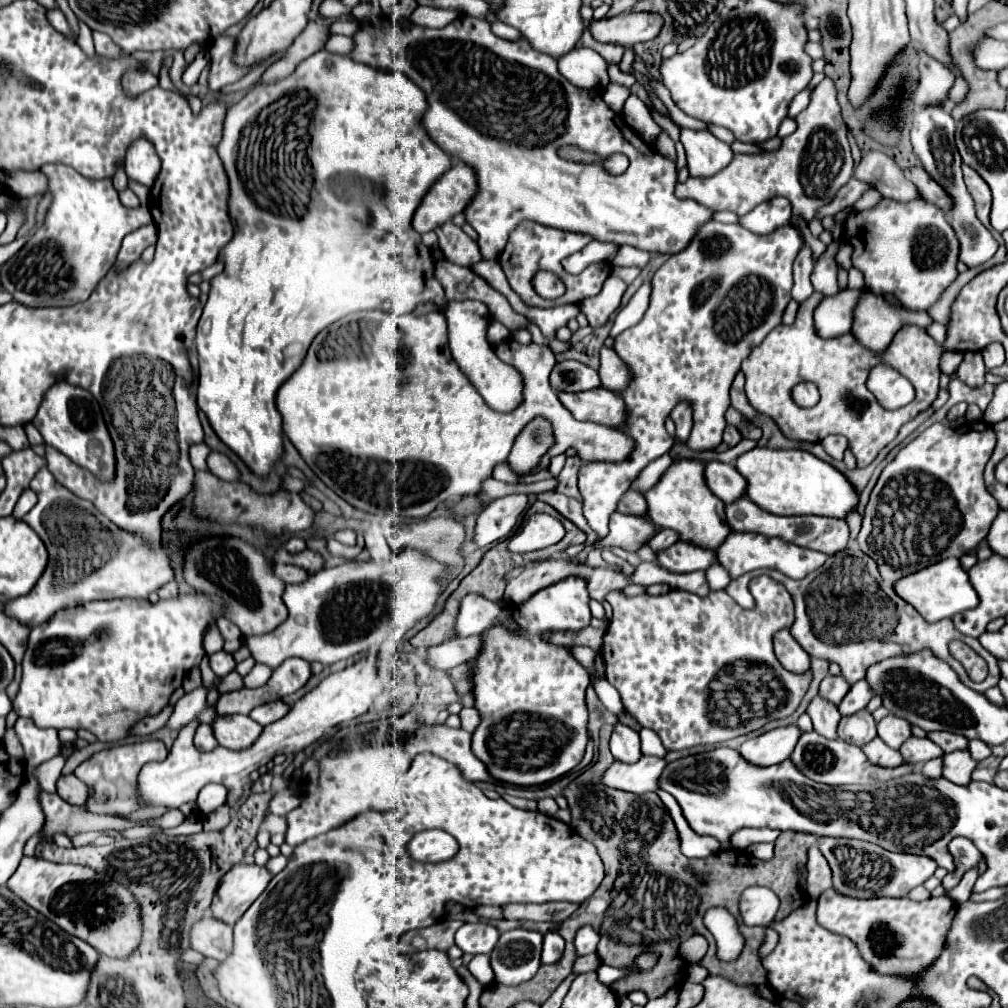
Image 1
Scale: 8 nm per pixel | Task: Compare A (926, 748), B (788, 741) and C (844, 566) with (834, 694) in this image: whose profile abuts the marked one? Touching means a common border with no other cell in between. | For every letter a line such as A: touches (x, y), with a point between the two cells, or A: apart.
A: apart
B: apart
C: touches (845, 679)

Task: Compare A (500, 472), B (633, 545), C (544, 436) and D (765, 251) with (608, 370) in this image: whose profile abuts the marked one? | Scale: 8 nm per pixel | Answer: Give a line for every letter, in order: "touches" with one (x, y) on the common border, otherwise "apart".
A: apart
B: apart
C: apart
D: touches (626, 367)

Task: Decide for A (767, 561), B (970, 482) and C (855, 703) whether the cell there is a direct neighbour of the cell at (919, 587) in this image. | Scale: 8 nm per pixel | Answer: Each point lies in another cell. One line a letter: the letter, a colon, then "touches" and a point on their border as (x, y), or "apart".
A: apart
B: touches (926, 567)
C: apart

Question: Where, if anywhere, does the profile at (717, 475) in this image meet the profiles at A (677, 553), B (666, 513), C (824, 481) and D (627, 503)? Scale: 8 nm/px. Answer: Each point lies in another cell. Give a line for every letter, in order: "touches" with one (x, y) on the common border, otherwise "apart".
A: apart
B: touches (710, 489)
C: touches (742, 477)
D: apart

